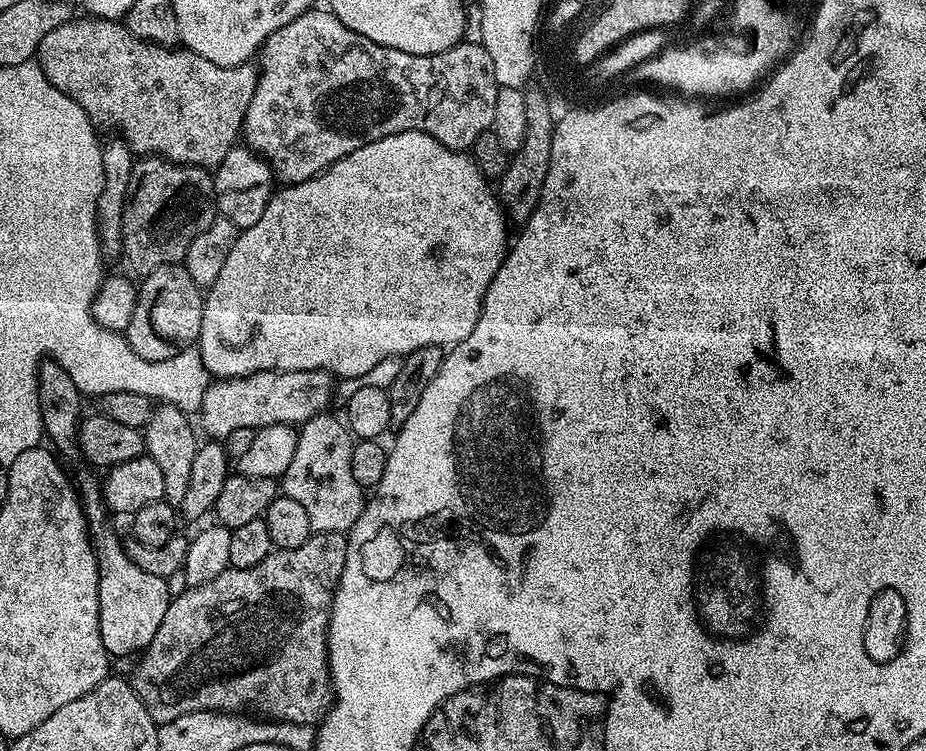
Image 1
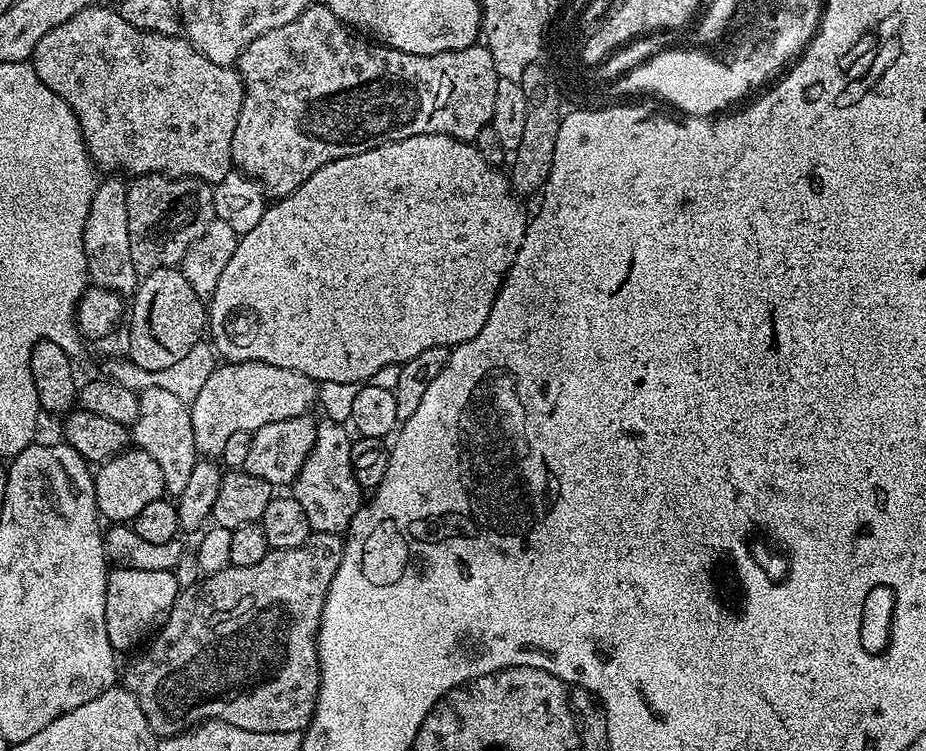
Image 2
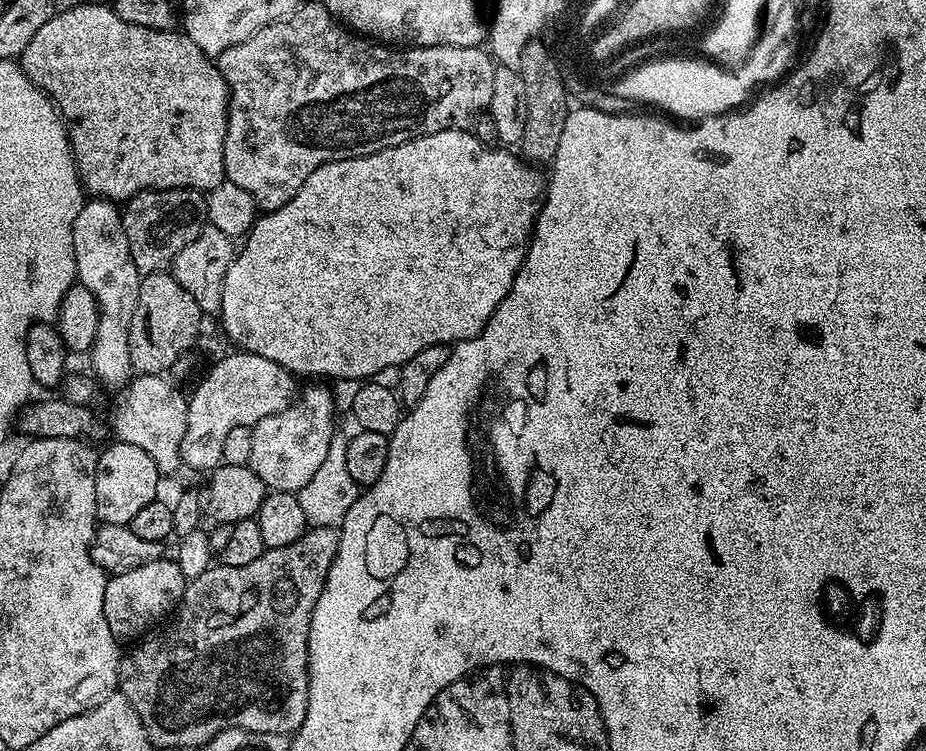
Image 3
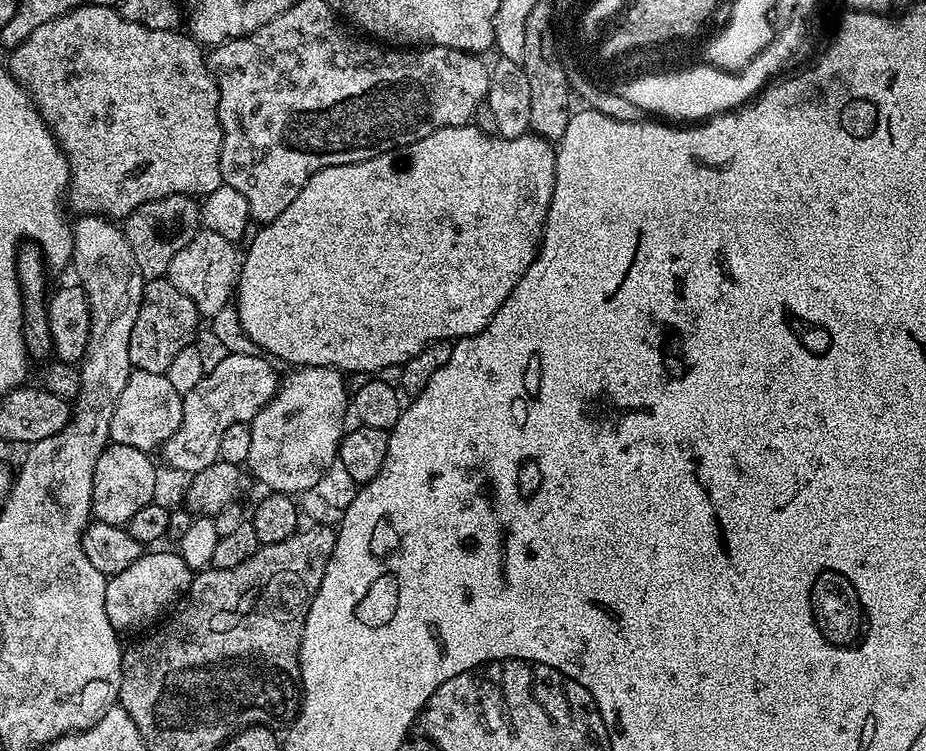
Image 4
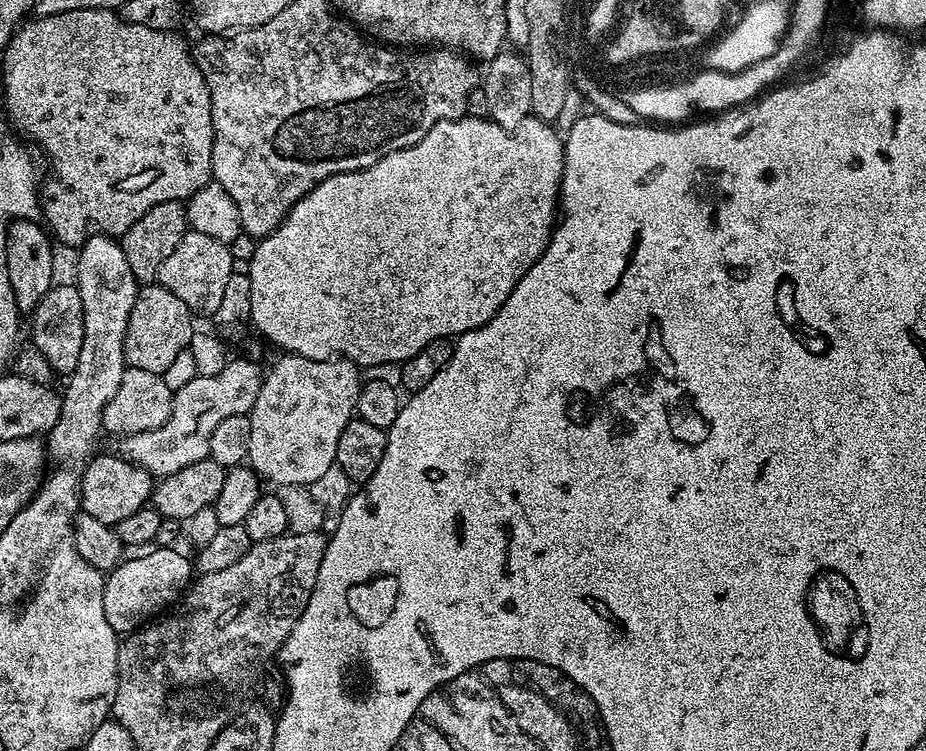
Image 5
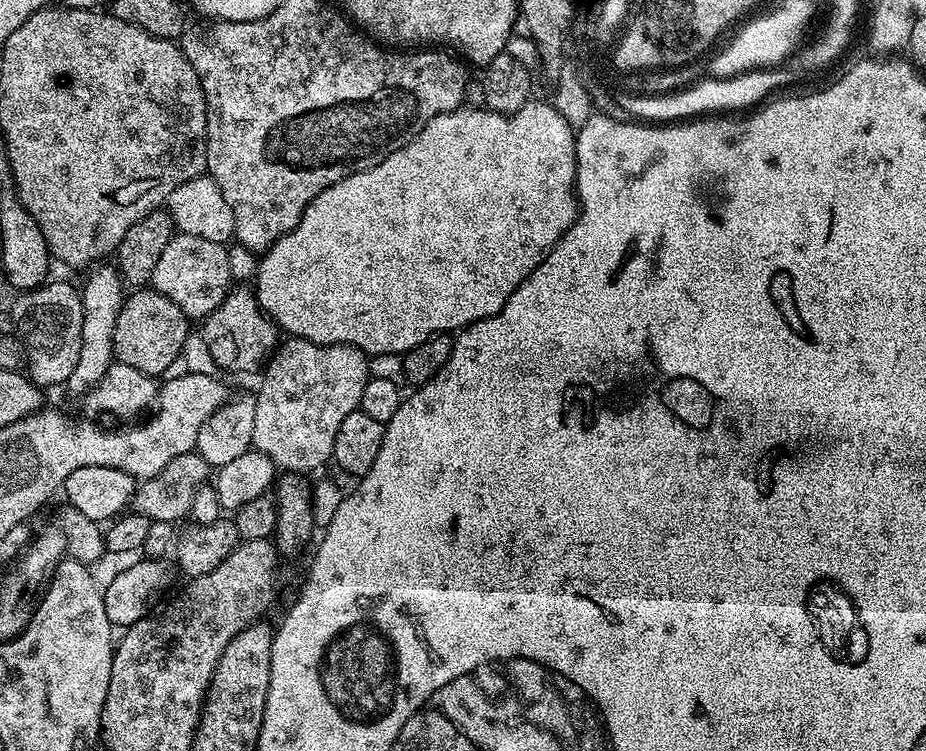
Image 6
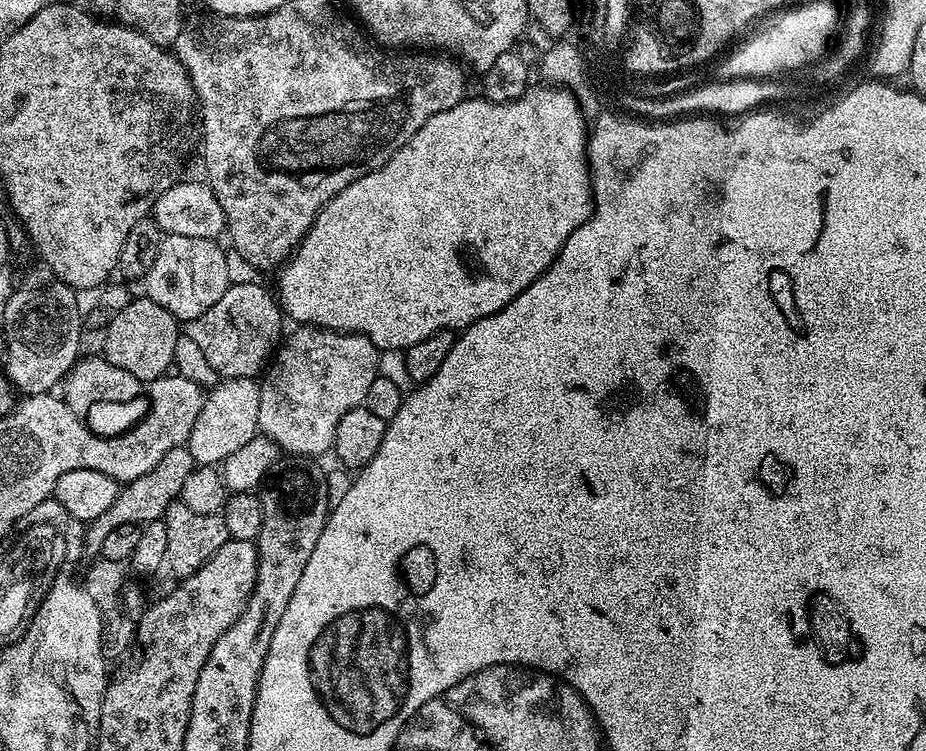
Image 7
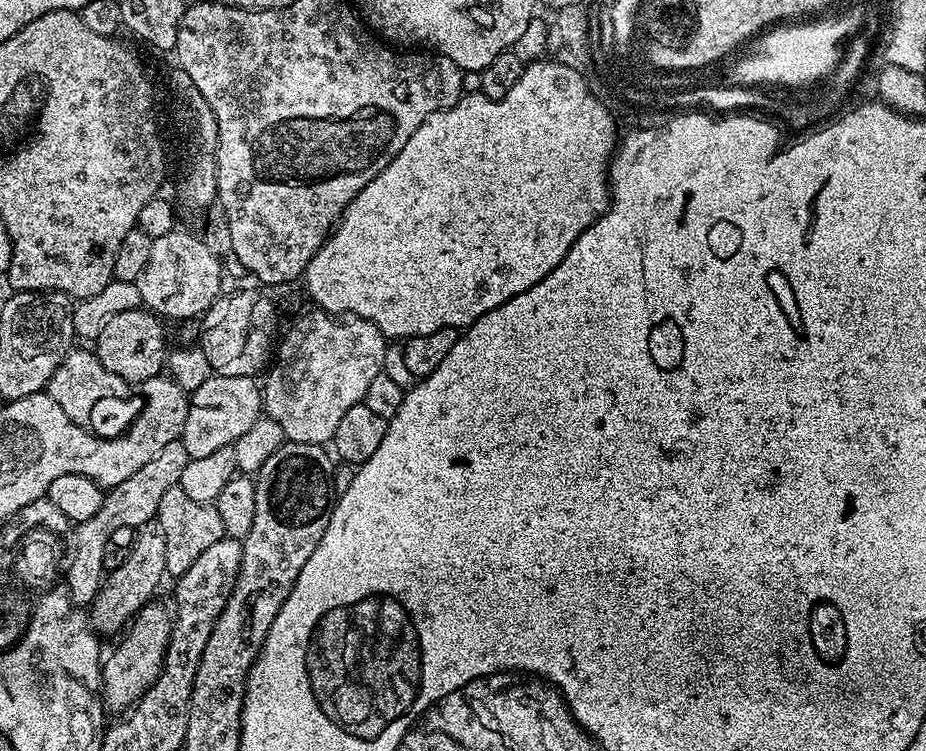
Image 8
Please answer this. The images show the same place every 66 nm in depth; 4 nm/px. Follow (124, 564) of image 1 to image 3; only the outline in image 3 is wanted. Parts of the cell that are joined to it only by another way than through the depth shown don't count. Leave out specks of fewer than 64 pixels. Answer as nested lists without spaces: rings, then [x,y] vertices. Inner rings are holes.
[[[161,558],[151,560],[138,570],[126,570],[126,574],[112,576],[104,595],[104,613],[110,630],[117,641],[135,641],[143,637],[147,628],[152,628],[164,615],[171,613],[184,597],[186,579],[175,559]],[[144,632],[144,633],[143,633]],[[136,636],[136,637],[135,637]]]

